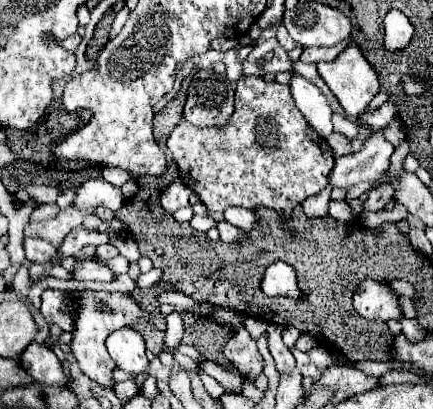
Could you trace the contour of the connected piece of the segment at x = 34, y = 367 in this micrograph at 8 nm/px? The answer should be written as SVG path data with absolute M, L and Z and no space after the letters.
M36 341L26 347L20 357L22 367L42 385L66 385L68 377L62 371L62 365L54 351L46 345L38 345Z

